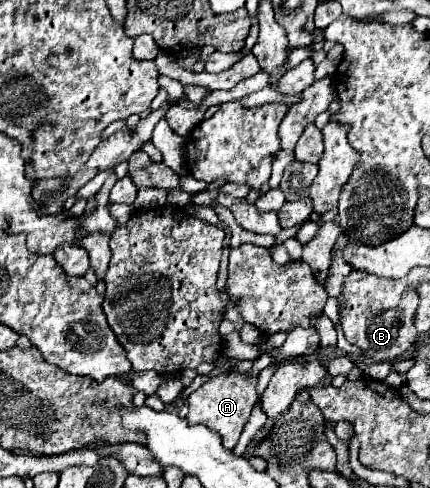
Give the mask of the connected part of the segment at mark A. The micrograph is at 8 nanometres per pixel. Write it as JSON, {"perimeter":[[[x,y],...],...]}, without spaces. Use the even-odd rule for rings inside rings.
{"perimeter":[[[228,370],[226,374],[220,374],[216,378],[212,378],[210,382],[206,382],[200,390],[192,392],[188,396],[188,406],[190,406],[190,414],[188,414],[188,422],[190,424],[204,424],[210,430],[218,432],[222,436],[222,442],[226,448],[234,448],[248,418],[250,412],[258,400],[258,392],[256,392],[256,384],[258,384],[258,376],[250,374],[250,372],[238,372],[238,370]]]}

